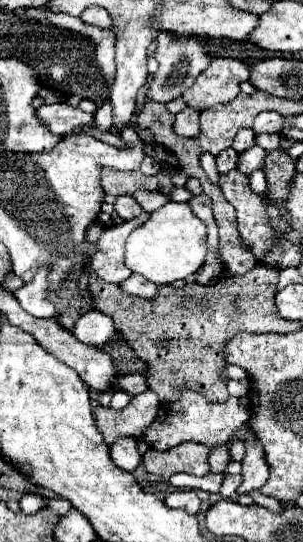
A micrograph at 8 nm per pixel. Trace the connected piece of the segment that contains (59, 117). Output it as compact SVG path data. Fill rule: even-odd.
M55 103L55 105L43 105L37 109L37 115L39 119L43 119L49 129L55 133L55 135L71 135L75 133L79 127L87 127L87 125L93 125L93 115L77 109L77 107L71 107L69 103Z

